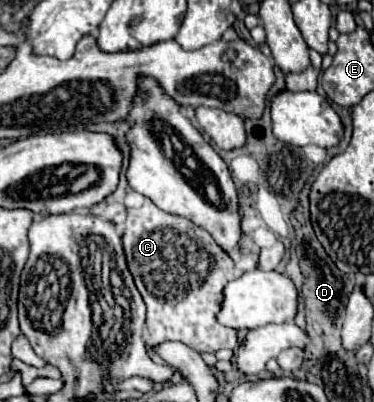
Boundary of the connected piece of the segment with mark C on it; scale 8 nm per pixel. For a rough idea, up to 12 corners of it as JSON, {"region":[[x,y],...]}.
{"region":[[128,208],[128,270],[146,344],[234,350],[218,324],[242,276],[188,218]]}

